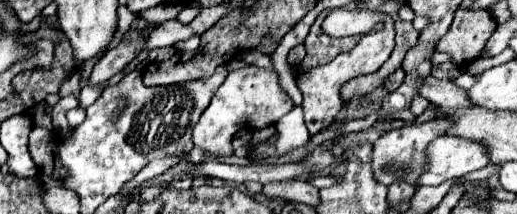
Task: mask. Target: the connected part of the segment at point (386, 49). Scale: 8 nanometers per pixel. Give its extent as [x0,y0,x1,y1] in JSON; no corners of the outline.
[297,21,395,135]

